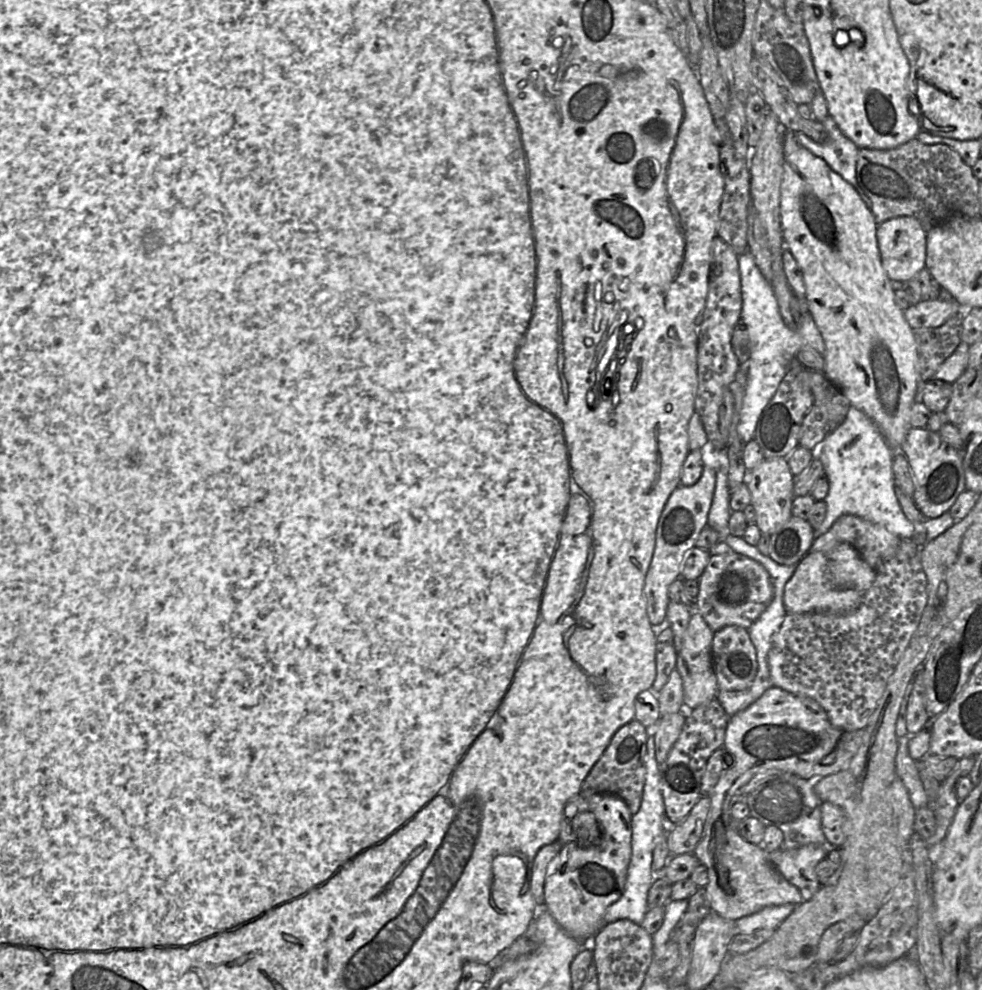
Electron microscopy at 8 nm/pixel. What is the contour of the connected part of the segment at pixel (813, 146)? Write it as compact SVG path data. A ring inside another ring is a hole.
M830 115L820 122L829 135L826 143L817 143L804 133L794 133L796 141L815 156L822 158L833 171L850 183L871 210L872 201L861 189L856 179L856 164L860 148L842 135Z

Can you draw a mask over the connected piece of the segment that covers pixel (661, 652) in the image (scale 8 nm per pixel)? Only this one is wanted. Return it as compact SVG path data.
M665 619L661 627L656 628L656 678L652 686L659 693L668 682L671 673L676 669L677 651L674 648L673 632Z

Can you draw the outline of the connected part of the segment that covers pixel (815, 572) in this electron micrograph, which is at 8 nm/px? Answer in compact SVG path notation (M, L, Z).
M840 543L827 552L808 552L802 558L785 585L783 604L787 614L818 612L848 615L858 609L875 579L875 570L857 550L848 543Z

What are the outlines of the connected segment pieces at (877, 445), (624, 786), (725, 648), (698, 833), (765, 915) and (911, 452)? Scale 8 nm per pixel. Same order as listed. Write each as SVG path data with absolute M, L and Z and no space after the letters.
M850 406L844 422L828 434L819 445L819 457L829 482L824 501L826 515L814 538L824 535L833 523L844 514L851 514L880 524L902 539L912 539L914 528L905 516L895 494L895 478L892 469L894 451L875 425L863 412Z
M635 719L620 727L584 779L578 795L584 799L600 794L617 796L624 800L632 815L637 813L645 783L648 736L648 727Z
M731 625L716 631L713 660L719 690L750 688L757 675L758 662L748 629Z
M702 795L688 816L671 828L668 833L668 846L672 855L693 853L702 838L710 807L711 798Z
M792 903L768 906L754 914L734 921L734 924L738 933L741 934L751 934L762 929L776 930L792 914L795 907L796 905Z
M911 428L899 452L907 459L914 476L912 500L925 518L937 518L947 512L965 487L961 451L944 442L938 432Z

